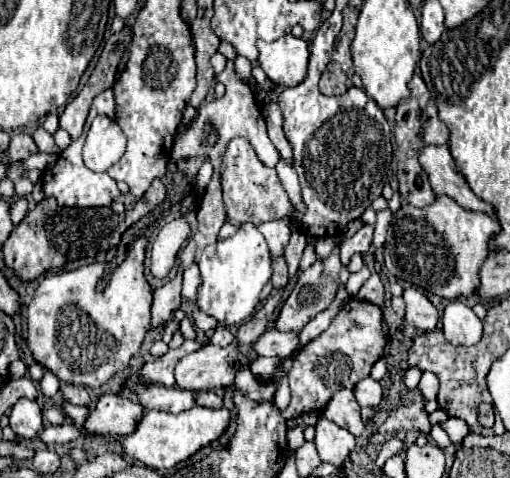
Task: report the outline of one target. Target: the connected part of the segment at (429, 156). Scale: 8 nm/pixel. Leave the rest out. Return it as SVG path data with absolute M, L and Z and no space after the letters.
M430 145L420 149L420 165L424 165L424 171L428 173L430 185L436 195L448 195L468 211L482 211L494 217L494 207L470 191L446 145Z

